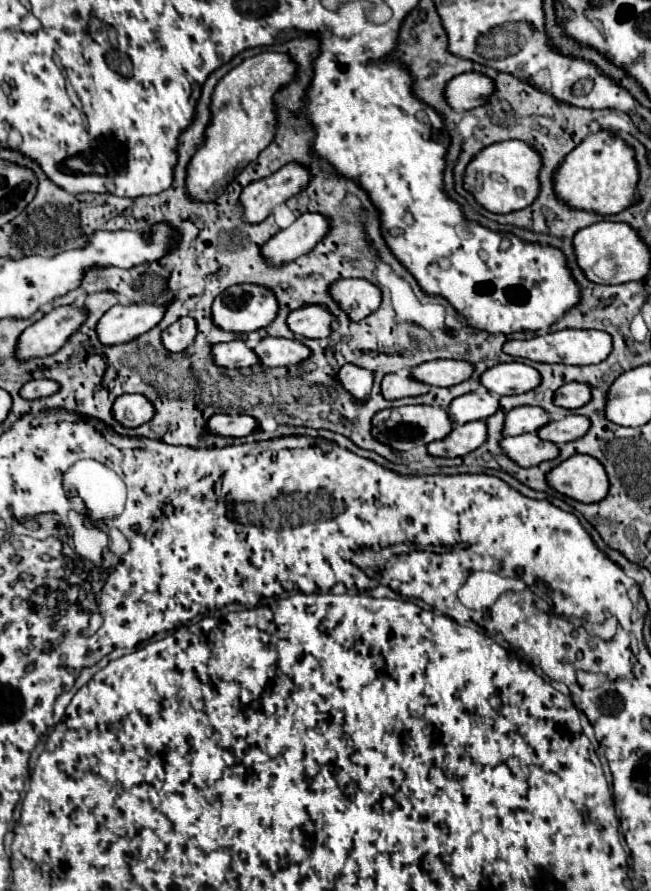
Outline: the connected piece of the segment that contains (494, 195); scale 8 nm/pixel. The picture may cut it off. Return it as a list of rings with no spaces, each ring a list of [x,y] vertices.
[[[505,140],[505,142],[497,142],[491,144],[487,148],[483,148],[477,156],[473,156],[473,160],[467,164],[465,168],[465,178],[463,178],[463,188],[467,192],[473,194],[475,202],[479,206],[483,206],[485,210],[493,212],[493,214],[509,214],[521,208],[527,208],[539,194],[539,168],[541,168],[541,156],[537,150],[533,150],[529,144],[521,142],[521,140]]]

